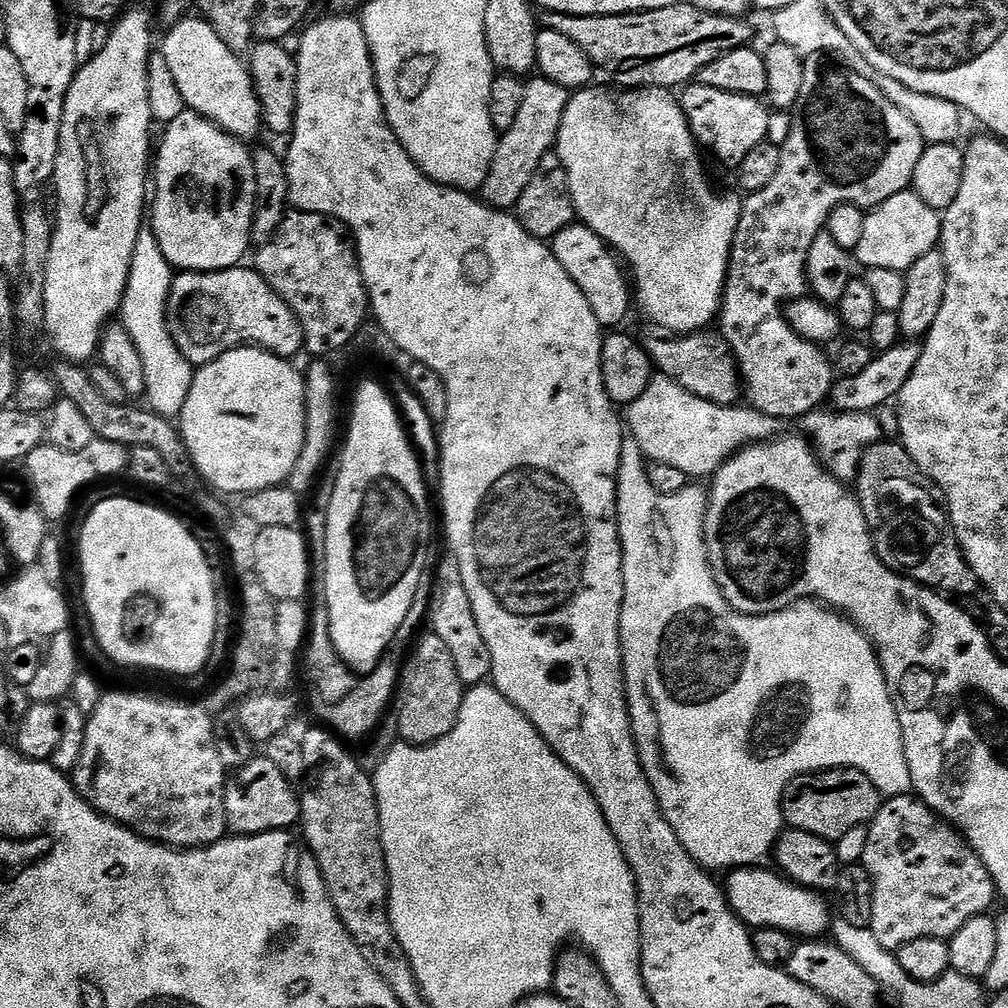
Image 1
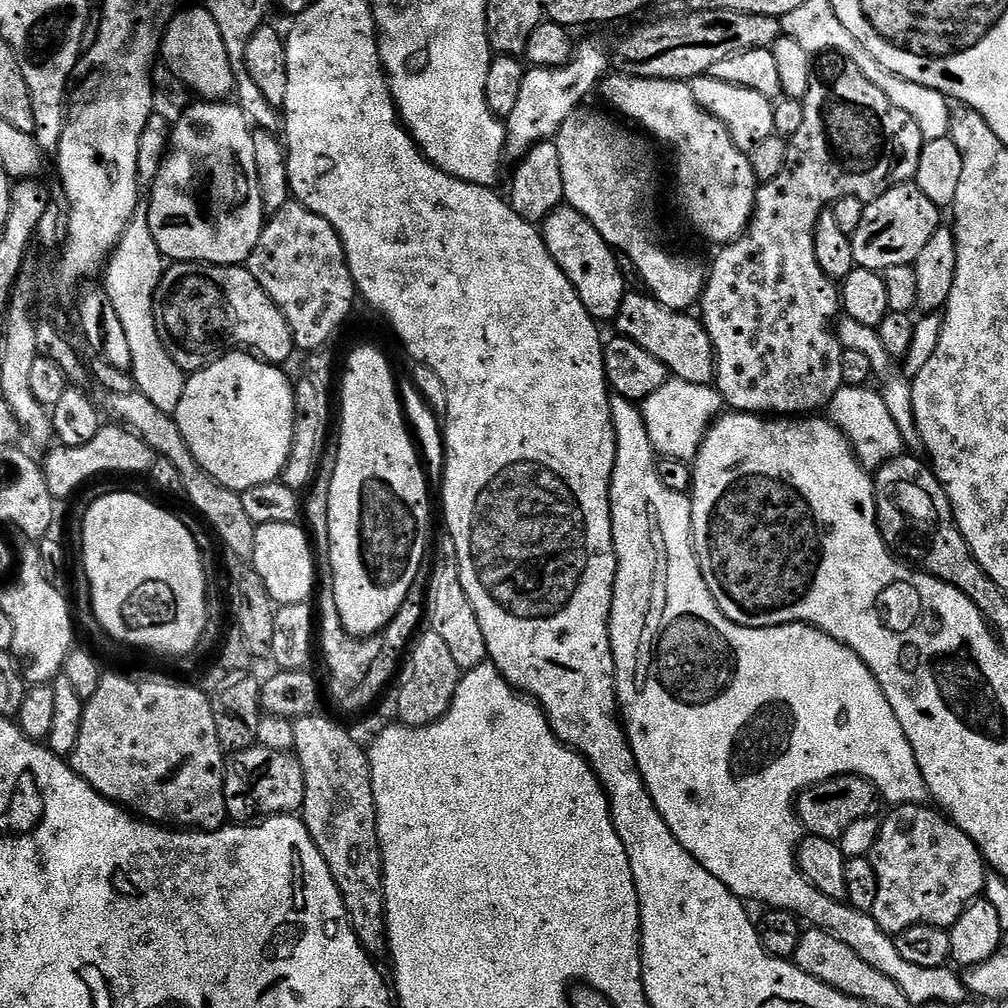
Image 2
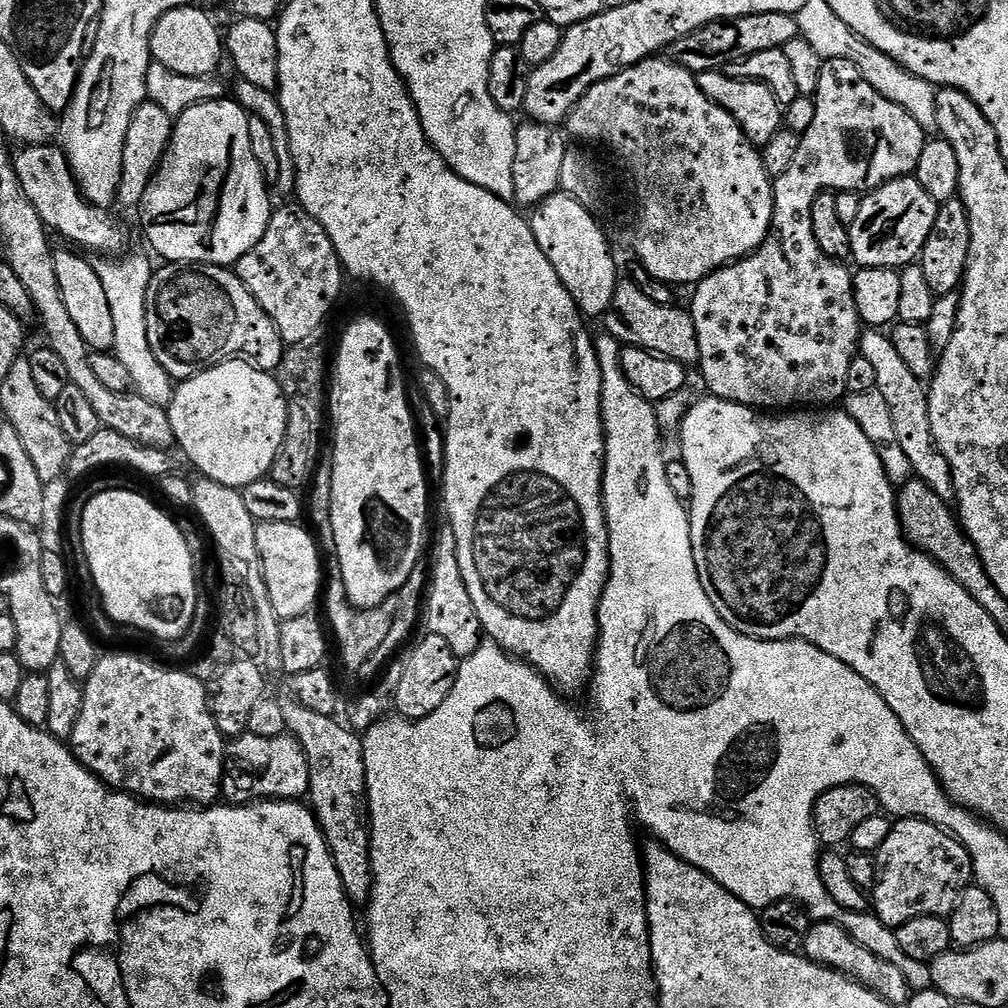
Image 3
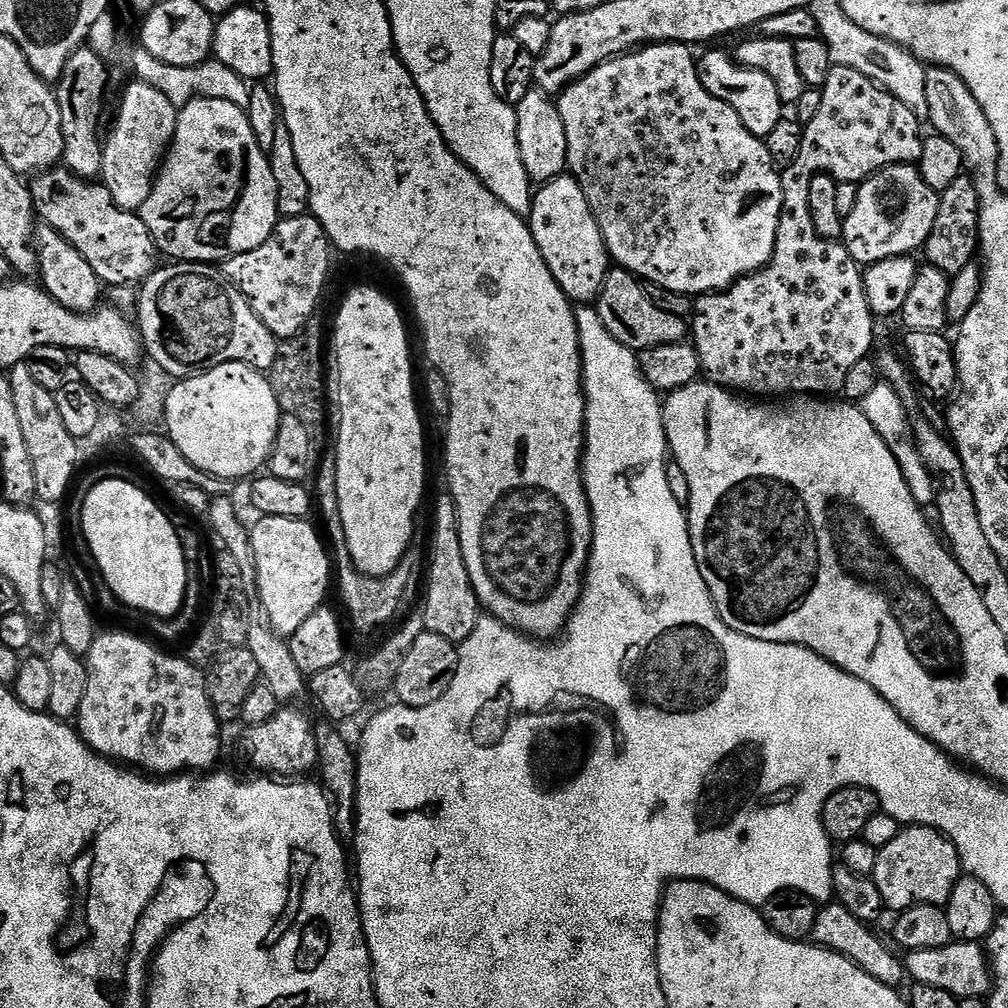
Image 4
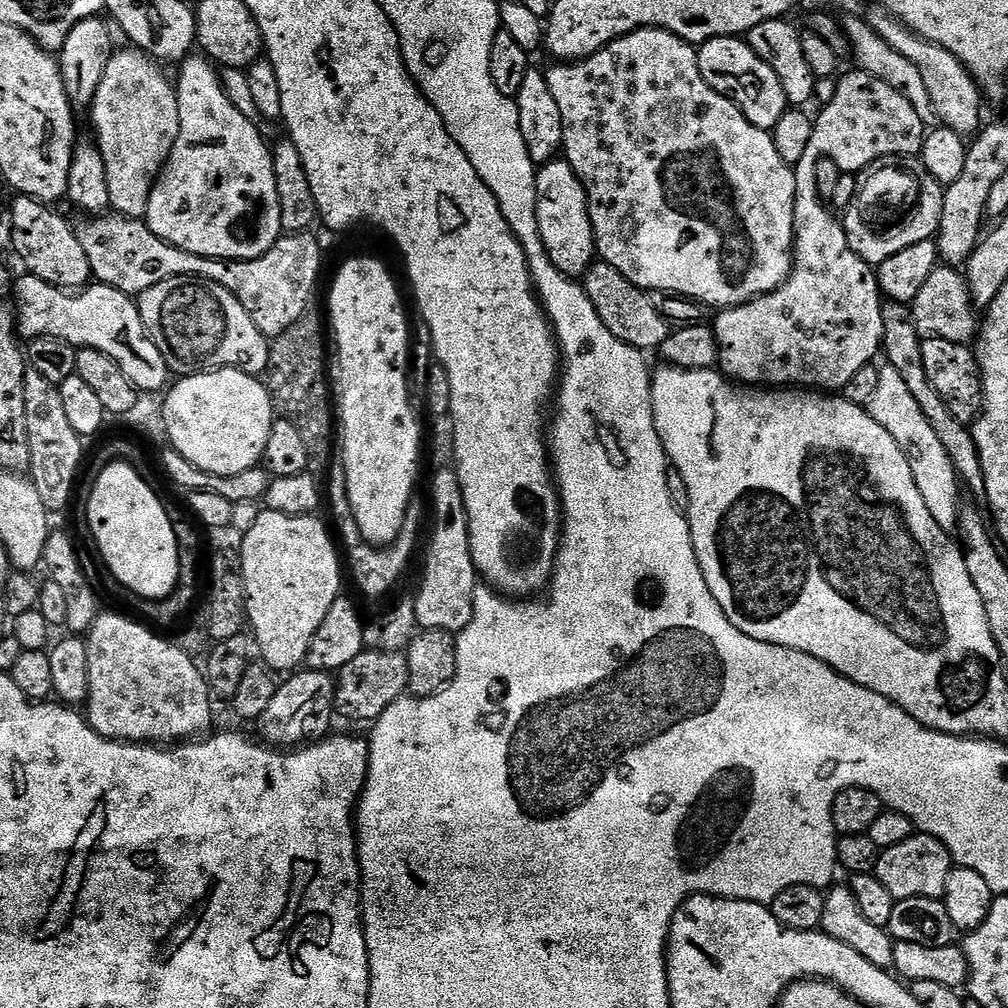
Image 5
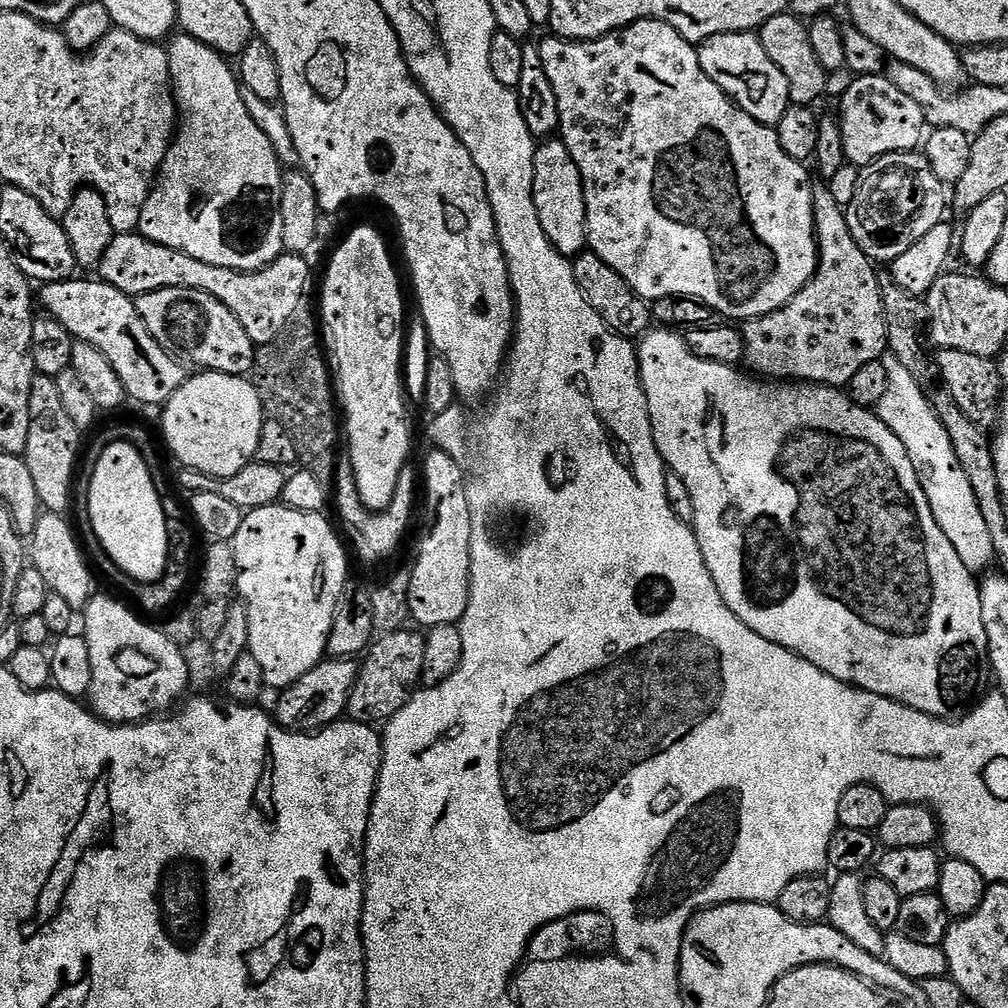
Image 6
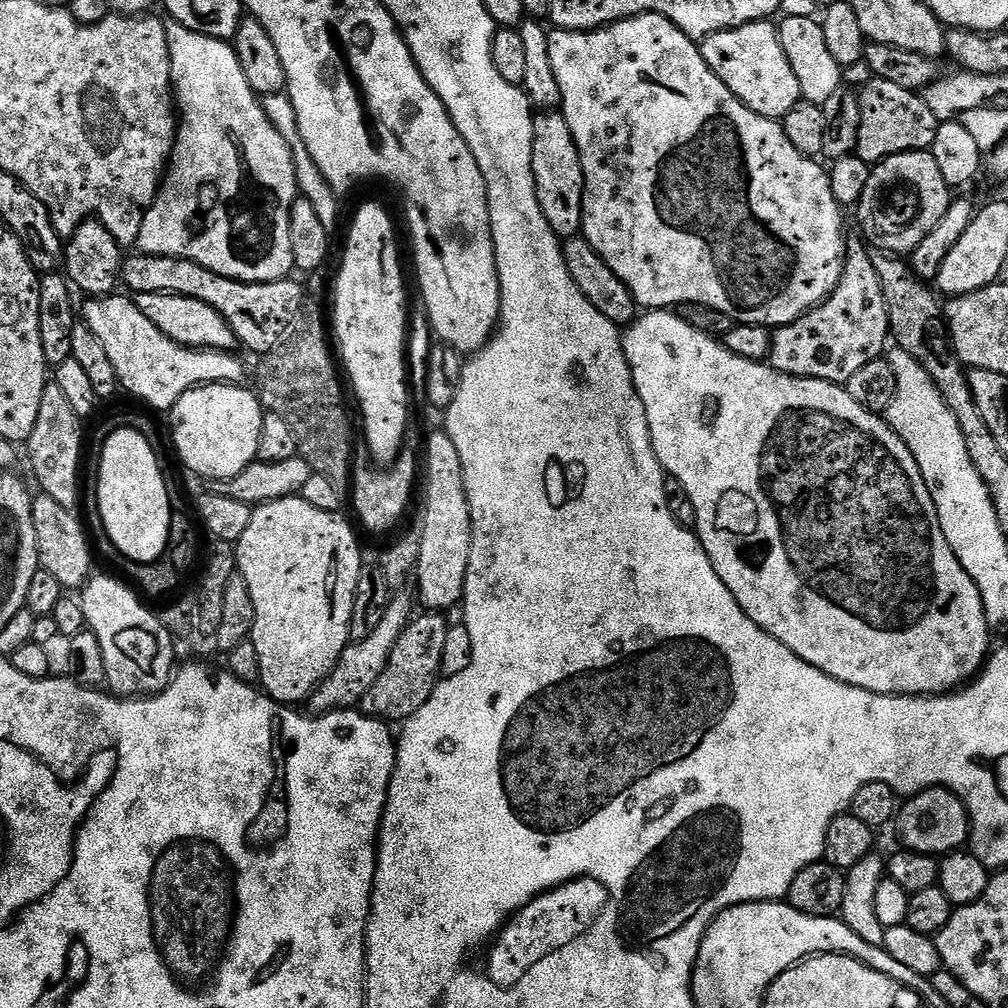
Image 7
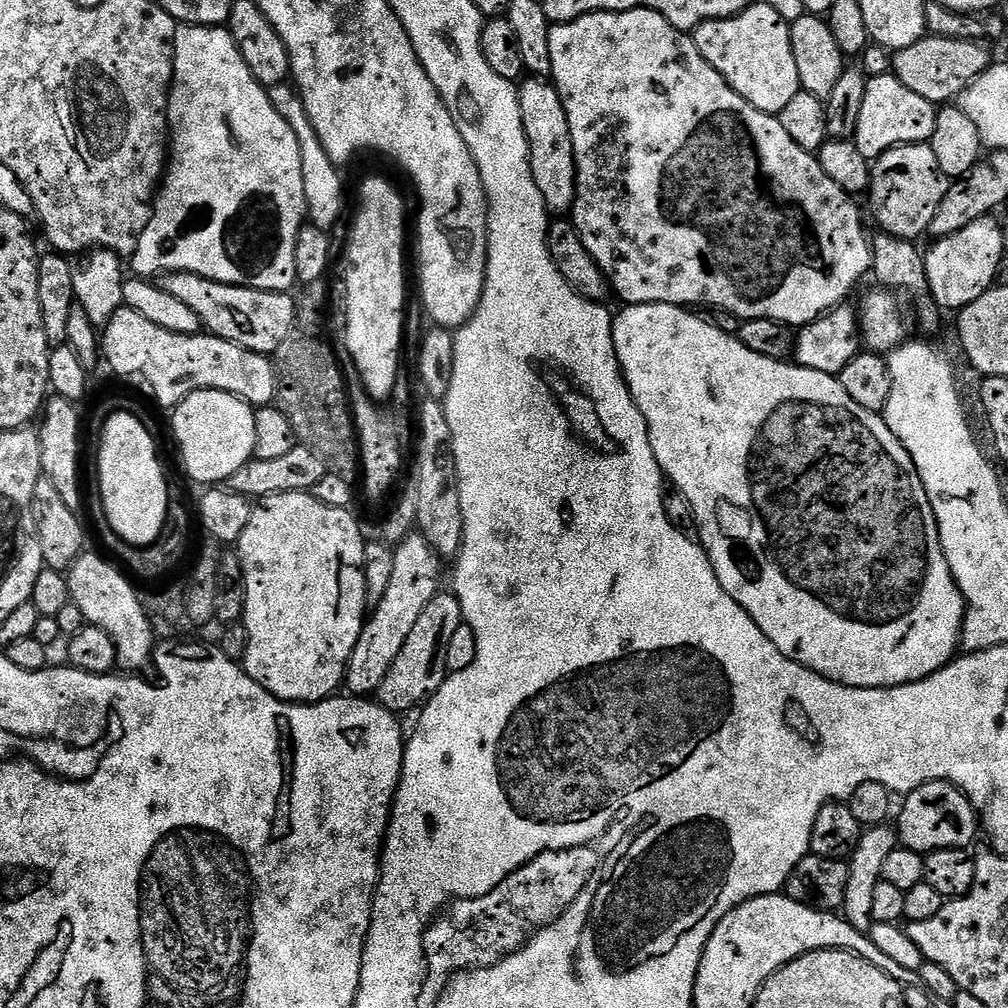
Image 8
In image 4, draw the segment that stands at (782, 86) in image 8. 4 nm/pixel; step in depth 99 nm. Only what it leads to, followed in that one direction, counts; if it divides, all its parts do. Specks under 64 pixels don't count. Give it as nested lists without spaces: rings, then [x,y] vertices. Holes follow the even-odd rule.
[[[708,52],[704,57],[701,55],[698,67],[702,86],[706,86],[706,90],[710,90],[714,98],[730,105],[738,114],[738,118],[742,118],[750,134],[767,138],[770,130],[774,130],[774,126],[778,126],[778,122],[785,119],[786,105],[780,101],[778,89],[775,88],[774,82],[770,82],[770,78],[766,78],[766,74],[742,67],[729,53],[727,56],[724,52]]]

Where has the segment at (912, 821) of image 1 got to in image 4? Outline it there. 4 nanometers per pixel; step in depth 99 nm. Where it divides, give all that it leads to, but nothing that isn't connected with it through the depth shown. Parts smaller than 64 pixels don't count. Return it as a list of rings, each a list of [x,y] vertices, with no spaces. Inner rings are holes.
[[[919,826],[901,827],[899,834],[890,842],[890,846],[879,849],[878,862],[874,866],[871,877],[878,886],[878,894],[882,894],[882,902],[889,913],[899,914],[919,904],[947,904],[950,894],[954,894],[954,886],[962,875],[958,850],[948,836],[943,836],[937,828],[921,828]]]

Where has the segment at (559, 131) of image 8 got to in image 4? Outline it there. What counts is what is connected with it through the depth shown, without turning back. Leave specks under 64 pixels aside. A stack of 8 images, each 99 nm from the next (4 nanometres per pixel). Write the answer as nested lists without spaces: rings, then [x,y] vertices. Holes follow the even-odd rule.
[[[571,174],[554,178],[539,185],[532,197],[532,209],[526,217],[528,228],[542,254],[542,262],[550,266],[554,282],[562,286],[566,298],[576,306],[588,306],[600,296],[602,284],[610,267],[608,247],[598,230],[598,222],[582,194],[582,186]]]

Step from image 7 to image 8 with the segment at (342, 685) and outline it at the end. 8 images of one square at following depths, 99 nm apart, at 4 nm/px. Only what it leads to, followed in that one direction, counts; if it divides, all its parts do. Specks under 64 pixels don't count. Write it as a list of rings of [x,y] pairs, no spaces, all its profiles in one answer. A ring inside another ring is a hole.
[[[413,534],[407,536],[401,544],[395,545],[390,587],[386,589],[382,602],[375,604],[365,619],[358,646],[354,646],[352,660],[348,663],[346,688],[353,697],[371,697],[376,688],[382,686],[382,678],[386,678],[390,666],[394,666],[394,658],[398,658],[422,610],[426,610],[426,602],[433,600],[441,591],[440,564],[441,557],[437,556],[424,536]]]

